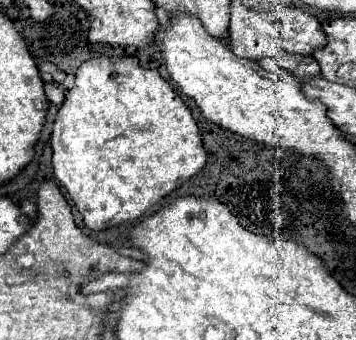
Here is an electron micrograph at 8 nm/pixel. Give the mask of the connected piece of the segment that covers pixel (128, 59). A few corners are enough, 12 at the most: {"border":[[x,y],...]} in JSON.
{"border":[[94,56],[52,124],[90,230],[139,220],[206,164],[182,98]]}

